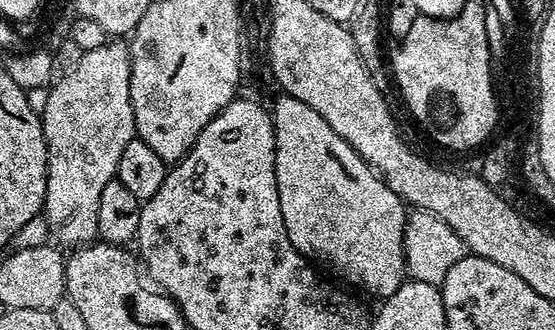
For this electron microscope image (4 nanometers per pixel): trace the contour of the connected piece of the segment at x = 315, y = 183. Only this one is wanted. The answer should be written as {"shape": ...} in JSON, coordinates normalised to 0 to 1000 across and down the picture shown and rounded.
{"shape":[[[506,285],[503,297],[497,327],[492,321],[486,336],[497,406],[494,500],[501,609],[508,621],[508,670],[530,755],[537,755],[537,767],[557,791],[593,797],[616,842],[658,870],[670,894],[706,894],[732,845],[728,606],[692,558],[659,485],[622,421],[609,415],[609,403],[602,403],[602,391],[595,391],[595,379],[587,379],[587,367],[580,367],[580,355],[566,342],[566,330],[559,330],[559,318],[515,285]]]}

